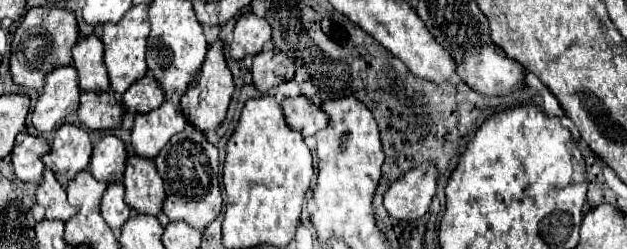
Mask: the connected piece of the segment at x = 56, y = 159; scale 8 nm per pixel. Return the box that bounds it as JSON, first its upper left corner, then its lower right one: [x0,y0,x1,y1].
[44,125,90,185]

